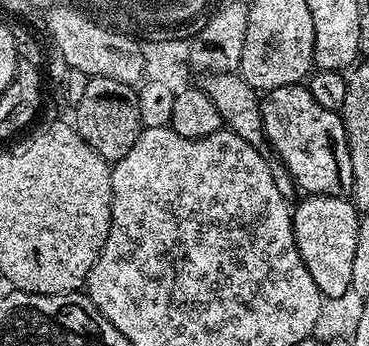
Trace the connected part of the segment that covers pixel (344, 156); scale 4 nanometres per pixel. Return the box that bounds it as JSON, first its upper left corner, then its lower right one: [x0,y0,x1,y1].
[261,84,352,197]

